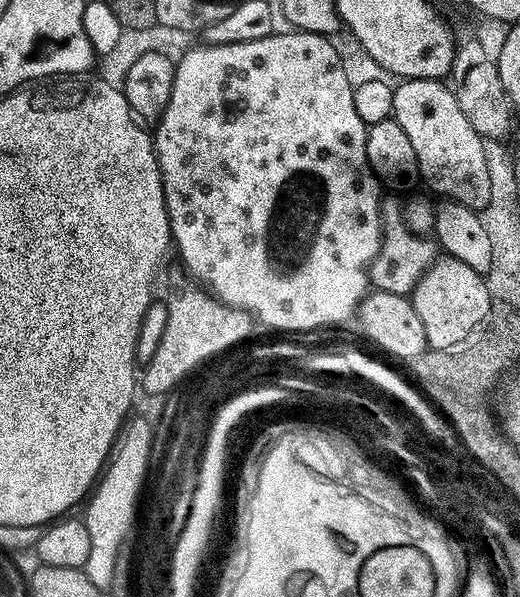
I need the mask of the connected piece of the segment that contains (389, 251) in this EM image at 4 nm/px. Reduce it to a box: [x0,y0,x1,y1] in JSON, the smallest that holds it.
[370,195,438,297]

